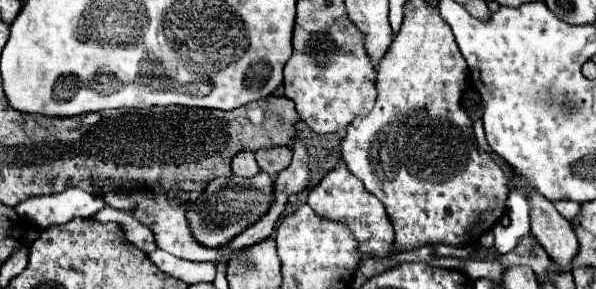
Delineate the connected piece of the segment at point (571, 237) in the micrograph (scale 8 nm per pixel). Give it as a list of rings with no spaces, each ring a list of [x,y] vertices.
[[[527,187],[525,191],[531,205],[531,211],[529,211],[531,233],[555,263],[563,265],[565,269],[571,267],[571,261],[579,249],[571,223],[565,217],[561,217],[553,207],[553,203],[547,201],[533,187]]]

